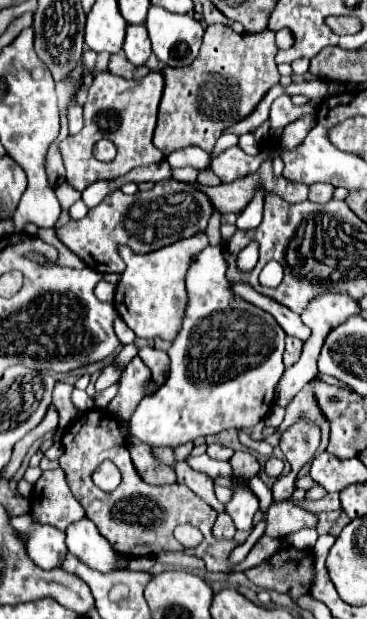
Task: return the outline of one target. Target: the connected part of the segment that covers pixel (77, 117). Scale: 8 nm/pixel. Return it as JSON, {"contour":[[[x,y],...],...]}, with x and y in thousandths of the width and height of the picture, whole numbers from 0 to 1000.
{"contour":[[[215,168],[188,174],[188,213],[210,216],[226,207],[226,174]]]}

